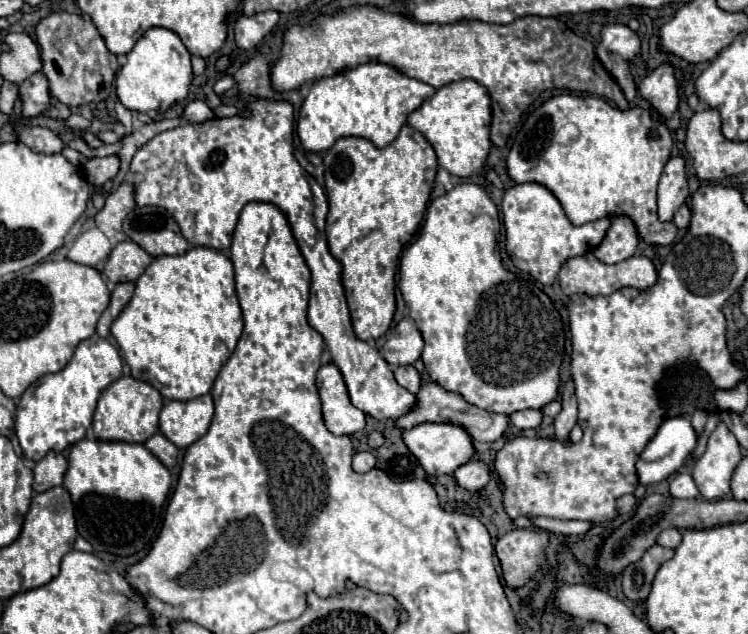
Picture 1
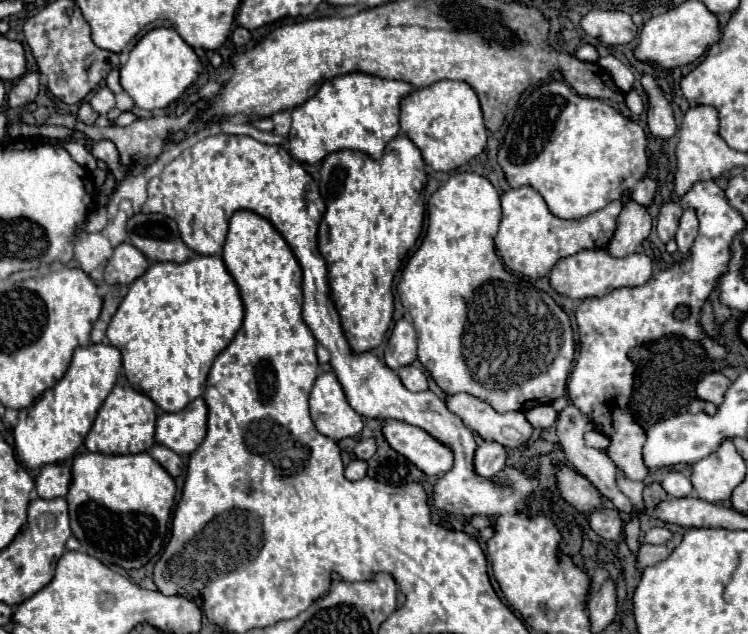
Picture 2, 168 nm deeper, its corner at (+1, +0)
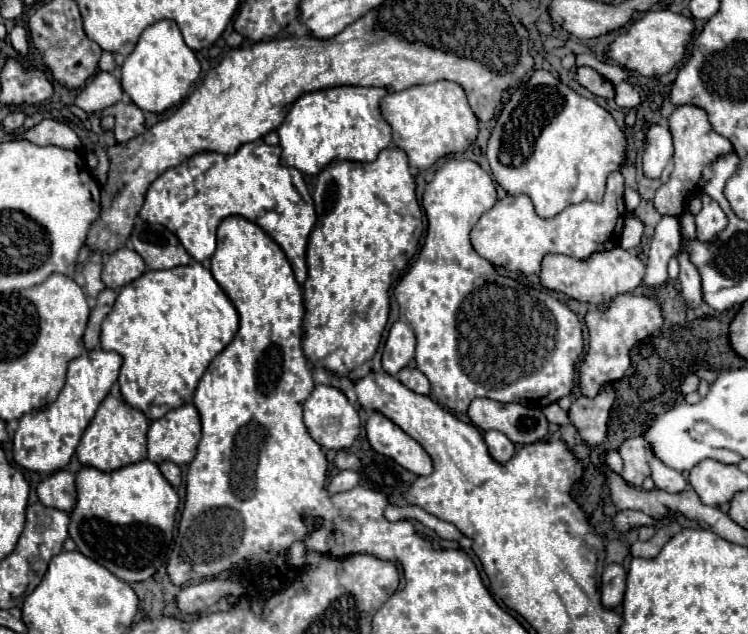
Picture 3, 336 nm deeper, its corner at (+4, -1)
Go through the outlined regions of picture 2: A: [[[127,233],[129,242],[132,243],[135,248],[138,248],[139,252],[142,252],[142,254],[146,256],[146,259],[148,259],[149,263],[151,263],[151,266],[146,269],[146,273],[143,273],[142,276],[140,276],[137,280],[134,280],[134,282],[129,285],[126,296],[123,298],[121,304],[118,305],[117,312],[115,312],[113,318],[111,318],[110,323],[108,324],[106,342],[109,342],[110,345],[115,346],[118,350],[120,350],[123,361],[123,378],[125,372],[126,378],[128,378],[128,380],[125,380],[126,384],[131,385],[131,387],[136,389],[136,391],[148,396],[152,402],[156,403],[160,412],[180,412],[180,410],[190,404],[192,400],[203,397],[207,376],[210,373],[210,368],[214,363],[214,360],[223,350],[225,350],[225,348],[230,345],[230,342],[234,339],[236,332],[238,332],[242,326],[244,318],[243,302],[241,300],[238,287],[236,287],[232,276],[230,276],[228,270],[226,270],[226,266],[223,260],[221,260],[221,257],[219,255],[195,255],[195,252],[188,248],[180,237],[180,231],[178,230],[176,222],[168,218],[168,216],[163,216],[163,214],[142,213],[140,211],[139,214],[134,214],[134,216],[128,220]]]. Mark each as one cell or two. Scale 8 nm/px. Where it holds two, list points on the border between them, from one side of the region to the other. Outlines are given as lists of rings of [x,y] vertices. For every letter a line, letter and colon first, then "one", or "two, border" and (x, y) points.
A: two, border (195, 255), (184, 262), (157, 261), (151, 263)

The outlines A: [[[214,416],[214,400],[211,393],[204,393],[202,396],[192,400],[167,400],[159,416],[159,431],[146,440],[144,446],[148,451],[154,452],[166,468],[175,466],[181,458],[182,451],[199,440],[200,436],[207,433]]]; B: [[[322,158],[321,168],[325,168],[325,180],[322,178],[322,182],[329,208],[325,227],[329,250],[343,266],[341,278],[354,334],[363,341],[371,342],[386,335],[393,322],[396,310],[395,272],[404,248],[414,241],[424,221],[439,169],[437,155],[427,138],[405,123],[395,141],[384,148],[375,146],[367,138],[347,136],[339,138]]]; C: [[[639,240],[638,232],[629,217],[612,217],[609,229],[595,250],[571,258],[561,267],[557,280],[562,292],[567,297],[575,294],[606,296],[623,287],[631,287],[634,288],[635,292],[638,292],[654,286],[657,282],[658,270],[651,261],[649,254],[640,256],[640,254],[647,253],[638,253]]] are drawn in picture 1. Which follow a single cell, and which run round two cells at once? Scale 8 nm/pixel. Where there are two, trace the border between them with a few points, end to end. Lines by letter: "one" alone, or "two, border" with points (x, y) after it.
A: two, border (158, 431), (170, 441), (181, 451)
B: one
C: two, border (592, 252), (598, 259), (609, 264), (625, 260), (637, 253)

